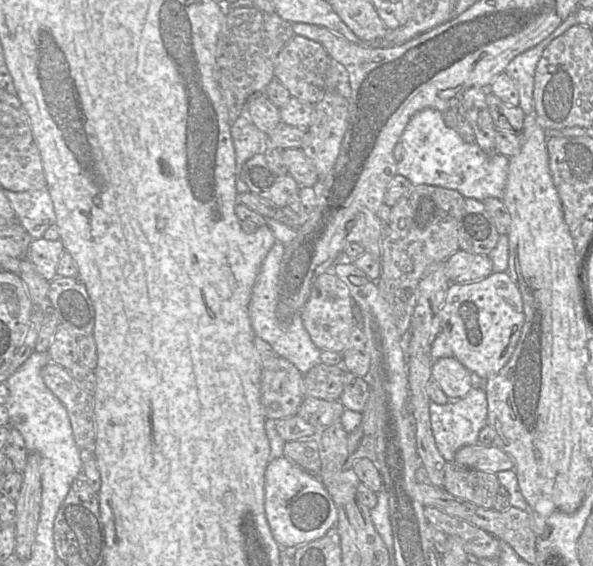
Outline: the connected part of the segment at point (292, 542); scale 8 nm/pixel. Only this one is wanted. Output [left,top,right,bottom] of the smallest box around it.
[264,456,338,548]

